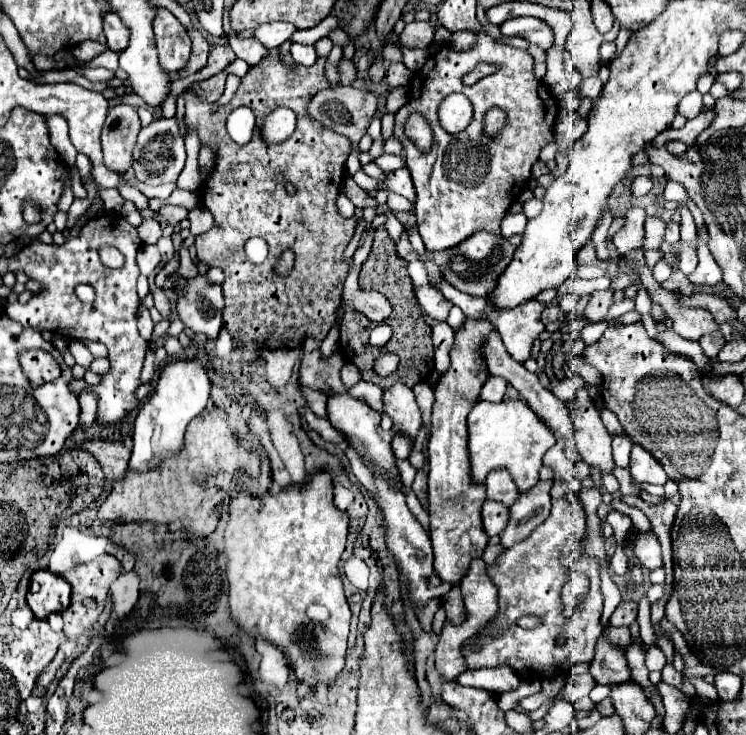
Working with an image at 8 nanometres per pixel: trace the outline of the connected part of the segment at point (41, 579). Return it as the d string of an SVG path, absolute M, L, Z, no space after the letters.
M35 571L31 577L27 603L37 619L47 619L51 613L63 613L71 603L71 585L51 571Z

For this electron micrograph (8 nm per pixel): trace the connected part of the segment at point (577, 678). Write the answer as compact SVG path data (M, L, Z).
M573 673L571 679L569 679L569 683L565 685L563 697L565 697L569 703L573 703L573 701L589 695L589 691L593 689L593 685L595 685L595 681L593 681L593 677L591 677L589 673L585 673L585 675Z

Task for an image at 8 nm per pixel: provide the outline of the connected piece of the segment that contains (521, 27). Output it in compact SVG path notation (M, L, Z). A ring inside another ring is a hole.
M515 17L515 19L505 21L499 29L503 35L523 37L529 43L535 43L543 49L549 49L553 43L553 29L537 17Z

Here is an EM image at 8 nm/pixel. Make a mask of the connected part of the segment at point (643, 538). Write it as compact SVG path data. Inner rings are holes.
M633 531L629 535L629 549L633 551L637 565L641 565L647 571L663 565L661 545L653 531Z

